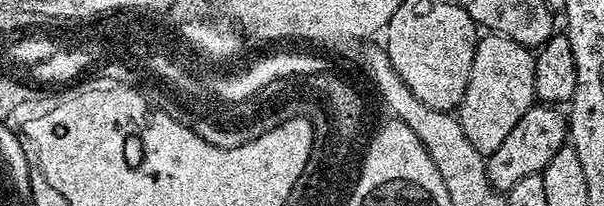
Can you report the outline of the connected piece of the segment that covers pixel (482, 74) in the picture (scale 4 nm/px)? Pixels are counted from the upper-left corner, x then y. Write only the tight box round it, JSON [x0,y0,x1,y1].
[458,33,537,155]

